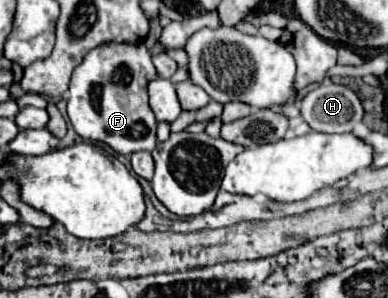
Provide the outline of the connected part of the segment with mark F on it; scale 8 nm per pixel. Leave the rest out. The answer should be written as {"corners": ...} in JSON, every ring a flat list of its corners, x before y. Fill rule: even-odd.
{"corners":[[103,44,91,50,73,70,67,114,75,132,93,142,111,146,117,154,153,150,157,120,147,104,145,86,155,76,155,66,145,44]]}

